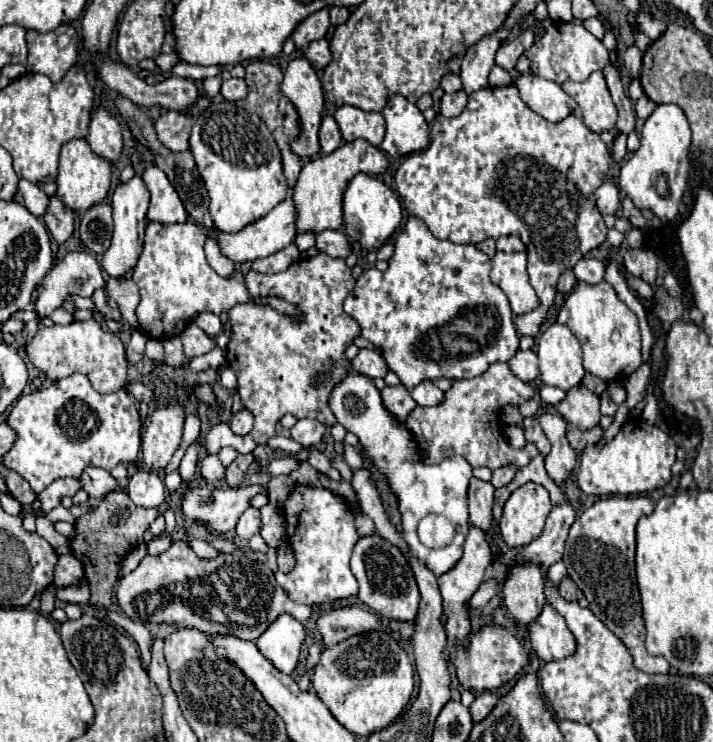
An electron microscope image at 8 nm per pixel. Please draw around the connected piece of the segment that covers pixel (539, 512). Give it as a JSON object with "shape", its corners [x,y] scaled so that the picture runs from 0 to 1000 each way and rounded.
{"shape":[[[750,650],[734,652],[705,682],[705,695],[700,701],[703,725],[714,739],[734,739],[745,733],[759,722],[770,690],[770,663]]]}

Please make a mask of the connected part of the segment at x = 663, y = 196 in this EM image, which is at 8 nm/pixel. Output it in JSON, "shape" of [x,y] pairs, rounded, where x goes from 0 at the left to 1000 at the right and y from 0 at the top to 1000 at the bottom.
{"shape":[[[947,140],[921,143],[905,162],[899,178],[899,199],[871,224],[868,253],[888,270],[896,283],[913,283],[930,302],[950,296],[955,267],[966,245],[966,197],[969,175],[955,146]]]}

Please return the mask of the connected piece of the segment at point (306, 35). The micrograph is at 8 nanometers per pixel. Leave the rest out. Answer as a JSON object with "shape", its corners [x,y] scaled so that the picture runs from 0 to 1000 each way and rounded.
{"shape":[[[461,8],[459,11],[450,11],[450,13],[445,13],[445,16],[439,16],[436,22],[431,22],[417,38],[414,38],[414,43],[411,43],[411,54],[414,54],[414,62],[417,62],[417,67],[428,67],[431,65],[431,59],[433,57],[439,57],[439,54],[450,54],[450,51],[456,51],[456,46],[459,46],[459,38],[461,38]]]}

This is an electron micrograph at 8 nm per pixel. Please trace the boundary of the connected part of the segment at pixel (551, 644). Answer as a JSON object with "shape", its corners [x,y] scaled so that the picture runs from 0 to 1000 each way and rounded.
{"shape":[[[770,814],[739,846],[750,881],[762,889],[787,889],[806,879],[806,860],[798,852],[792,833]]]}

